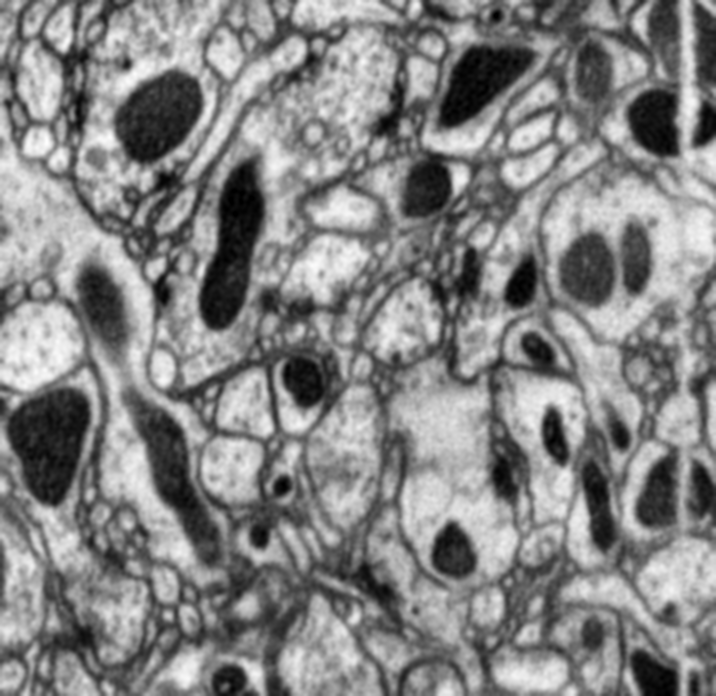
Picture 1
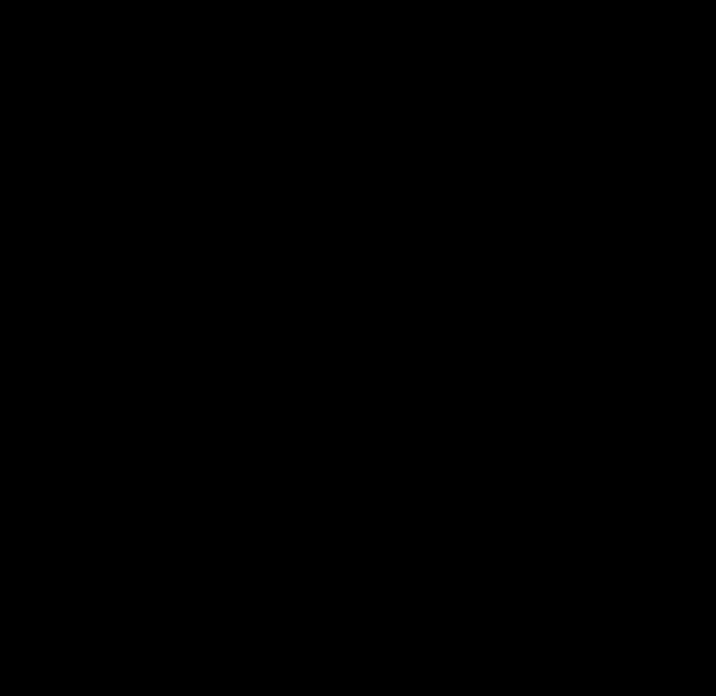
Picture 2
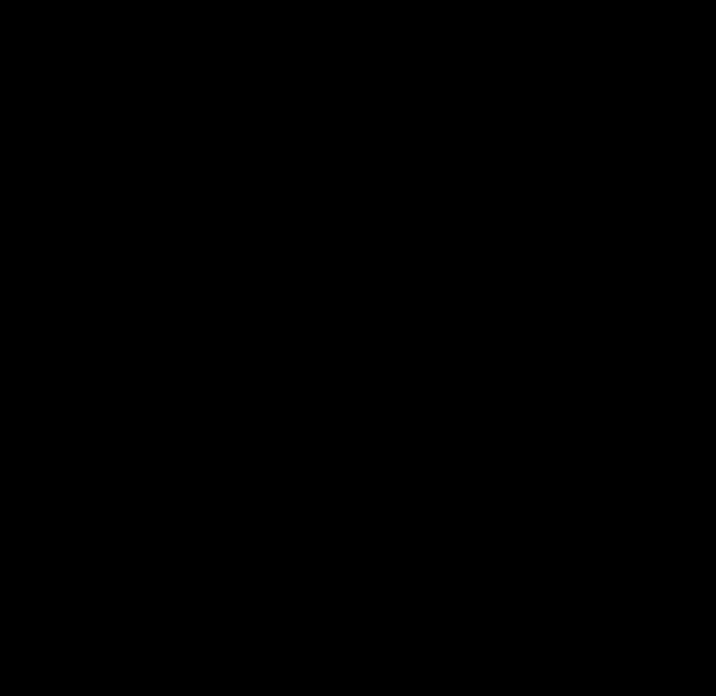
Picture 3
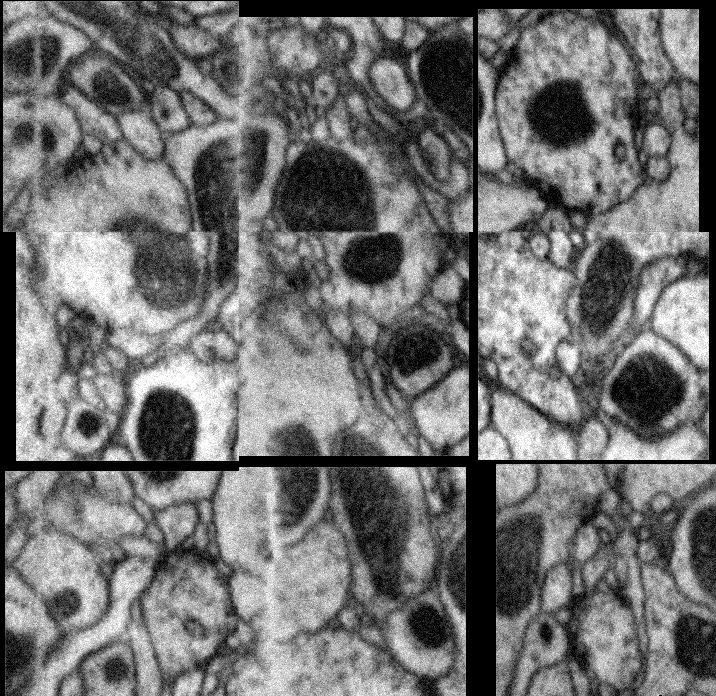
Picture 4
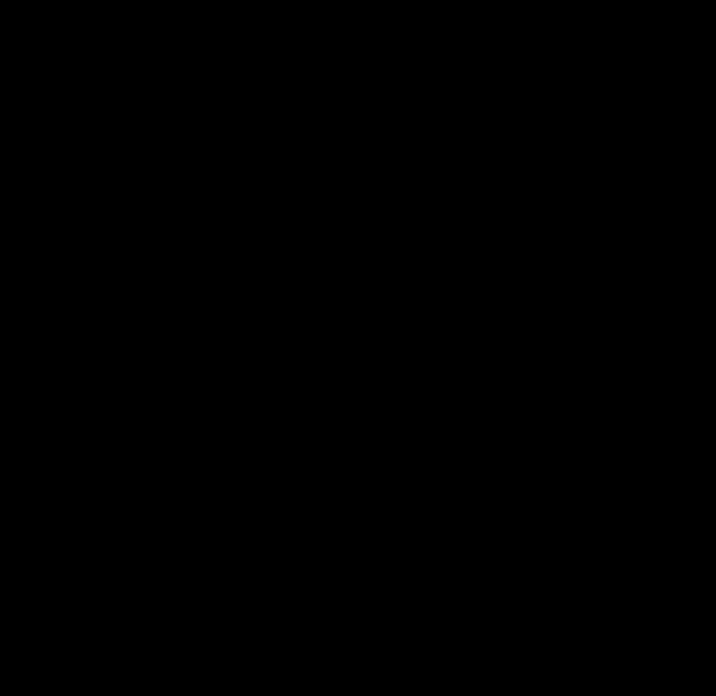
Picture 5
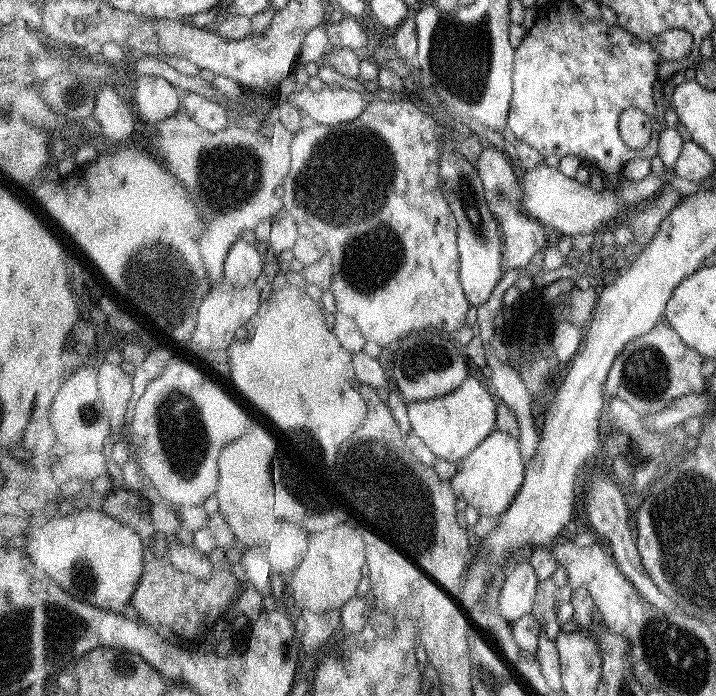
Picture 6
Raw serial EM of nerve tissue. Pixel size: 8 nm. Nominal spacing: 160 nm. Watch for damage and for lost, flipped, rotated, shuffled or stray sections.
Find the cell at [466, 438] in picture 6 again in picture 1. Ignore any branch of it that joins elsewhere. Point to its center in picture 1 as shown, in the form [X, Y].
[244, 407]

